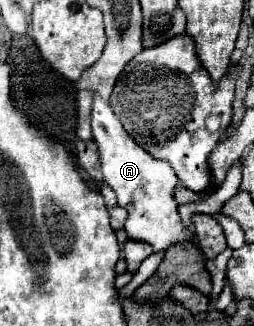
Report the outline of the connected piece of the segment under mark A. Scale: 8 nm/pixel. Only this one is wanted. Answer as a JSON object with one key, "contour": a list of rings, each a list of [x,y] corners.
{"contour":[[[94,95],[92,103],[92,135],[98,145],[104,181],[116,191],[118,205],[128,211],[128,219],[124,223],[128,237],[150,243],[154,251],[164,251],[172,245],[194,241],[194,235],[184,229],[174,201],[174,187],[178,187],[176,173],[166,161],[154,159],[144,147],[134,143],[134,139],[124,131],[122,123],[114,115],[112,107],[100,95]]]}

